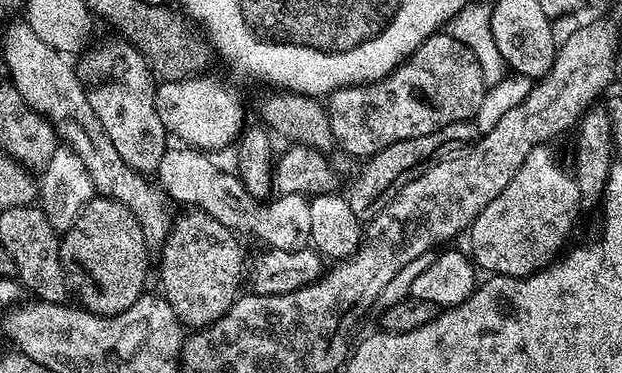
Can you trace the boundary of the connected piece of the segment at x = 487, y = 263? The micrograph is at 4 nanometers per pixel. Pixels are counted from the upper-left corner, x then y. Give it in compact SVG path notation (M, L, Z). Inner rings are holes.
M534 148L517 174L513 174L509 186L472 222L469 255L482 271L484 268L484 273L526 278L555 263L564 251L563 243L575 224L575 215L581 212L579 187L574 175L566 176L555 164L555 156L549 149Z

